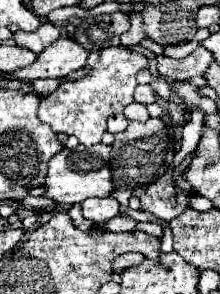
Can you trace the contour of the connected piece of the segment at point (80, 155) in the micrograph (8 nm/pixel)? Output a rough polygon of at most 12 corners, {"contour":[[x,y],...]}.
{"contour":[[78,145],[50,159],[46,197],[76,205],[116,189],[110,147]]}

